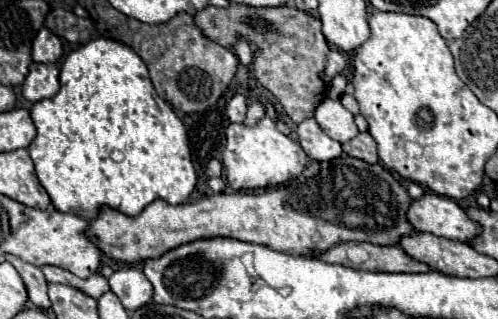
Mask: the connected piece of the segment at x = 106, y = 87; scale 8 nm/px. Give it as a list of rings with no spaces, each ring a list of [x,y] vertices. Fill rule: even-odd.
[[[98,38],[70,52],[60,68],[60,92],[36,102],[30,108],[30,118],[36,126],[36,138],[28,152],[40,184],[60,212],[94,220],[100,208],[108,206],[126,216],[138,216],[154,200],[184,204],[196,186],[190,142],[182,120],[156,94],[140,56],[122,42]],[[114,152],[120,152],[122,160],[114,160]]]

